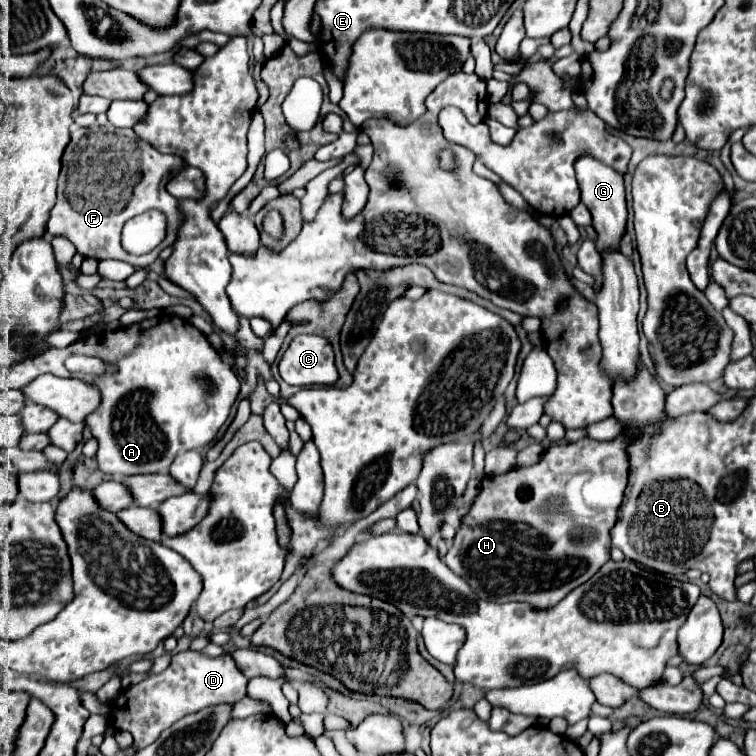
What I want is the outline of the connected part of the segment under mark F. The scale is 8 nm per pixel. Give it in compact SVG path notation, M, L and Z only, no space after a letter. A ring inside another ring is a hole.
M110 124L86 130L78 128L72 132L72 140L62 156L64 172L58 188L58 202L48 220L48 238L62 234L84 256L98 260L116 258L134 268L148 268L166 246L176 242L178 230L184 222L184 212L178 208L178 200L174 200L164 188L168 176L184 166L186 164L178 156L156 152L156 148L146 144L146 140L140 140L132 128L118 130ZM152 208L162 210L168 216L168 234L164 242L148 254L128 254L120 244L124 222Z

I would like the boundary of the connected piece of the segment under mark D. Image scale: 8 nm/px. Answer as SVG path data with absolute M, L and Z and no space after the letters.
M178 652L174 654L172 666L168 666L162 674L154 674L148 680L130 686L126 694L126 708L122 708L122 692L116 696L116 710L112 716L116 718L110 726L116 730L126 730L134 736L134 748L142 750L158 736L170 728L176 720L186 714L198 712L210 704L220 702L238 702L246 696L248 678L236 668L230 654L222 654L220 658L210 658L202 652Z

